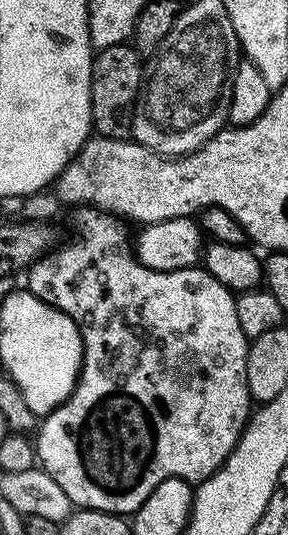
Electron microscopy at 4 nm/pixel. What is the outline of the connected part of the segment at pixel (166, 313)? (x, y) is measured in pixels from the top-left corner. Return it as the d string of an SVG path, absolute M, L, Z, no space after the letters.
M92 206L78 207L72 214L75 214L71 218L75 235L64 246L56 245L25 271L25 288L33 296L45 300L53 308L65 312L65 316L72 318L83 341L83 367L79 370L75 391L52 414L46 415L38 423L39 438L34 439L35 452L38 465L49 476L53 476L53 480L57 480L65 496L69 496L72 507L131 516L141 508L141 504L145 504L145 500L149 500L157 484L170 478L183 478L192 484L204 482L206 478L213 476L213 472L223 467L225 460L238 445L253 413L253 399L245 376L249 339L245 332L241 332L241 323L237 321L235 294L222 286L207 270L192 268L161 272L145 268L145 264L141 264L135 256L133 238L132 235L127 235L129 226L124 219L116 218L114 214L106 214L104 210L94 210Z

